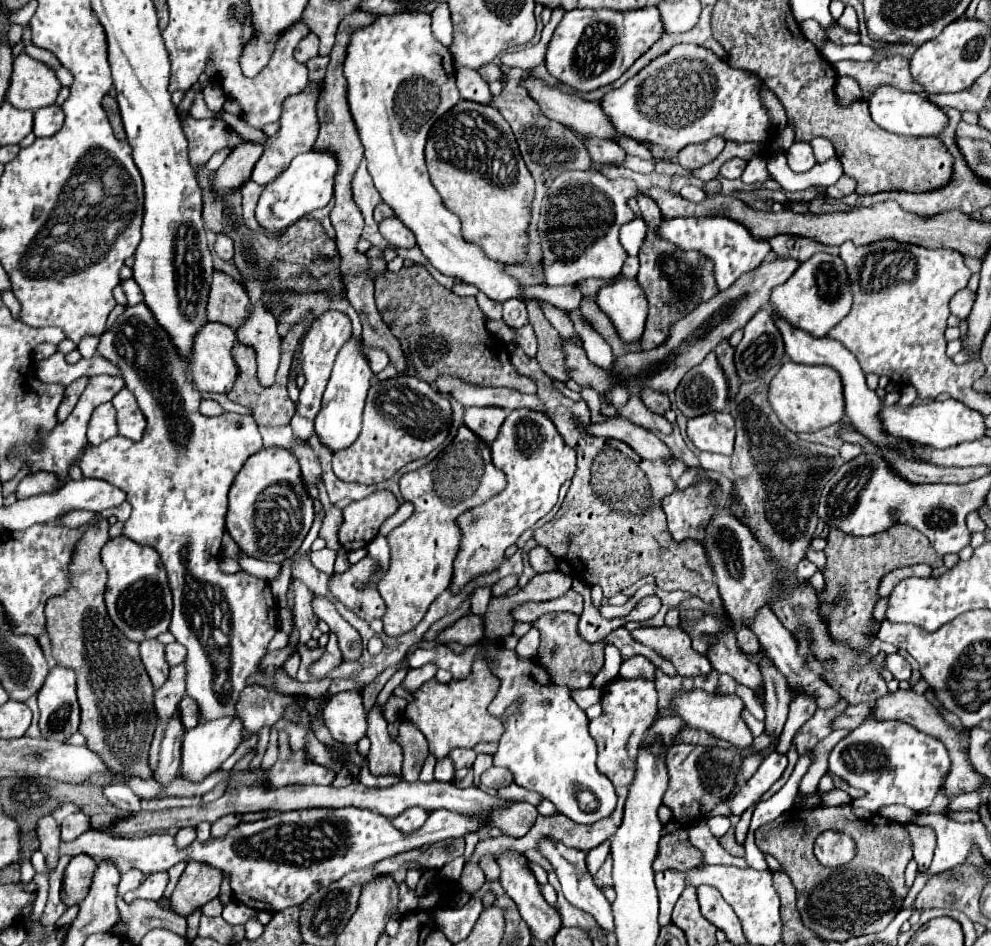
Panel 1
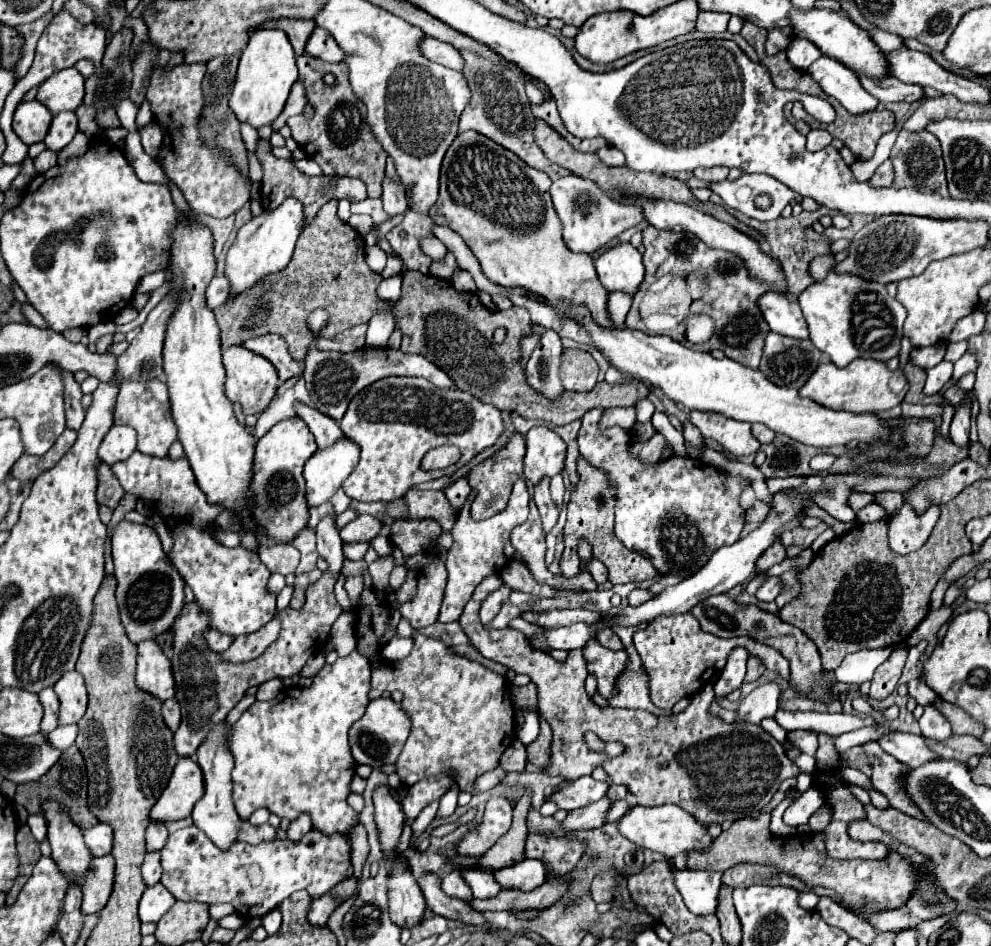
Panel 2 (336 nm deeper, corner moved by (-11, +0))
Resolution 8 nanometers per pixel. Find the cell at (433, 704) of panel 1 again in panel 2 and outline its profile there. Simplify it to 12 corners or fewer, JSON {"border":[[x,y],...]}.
{"border":[[406,620],[404,660],[370,700],[404,694],[402,784],[454,770],[460,790],[516,738],[508,682]]}

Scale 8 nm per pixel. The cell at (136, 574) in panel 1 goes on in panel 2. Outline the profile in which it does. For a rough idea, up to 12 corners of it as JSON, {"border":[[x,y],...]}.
{"border":[[112,532],[118,610],[130,642],[170,630],[184,580],[158,534]]}

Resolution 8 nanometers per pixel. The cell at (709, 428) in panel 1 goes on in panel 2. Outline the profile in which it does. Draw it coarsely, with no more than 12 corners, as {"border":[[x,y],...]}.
{"border":[[690,412],[704,438],[732,456],[754,454],[760,442],[748,422]]}

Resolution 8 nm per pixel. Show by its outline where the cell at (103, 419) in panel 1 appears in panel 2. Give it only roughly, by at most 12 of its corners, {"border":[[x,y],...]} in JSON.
{"border":[[112,426],[98,456],[120,462],[136,450],[132,426]]}

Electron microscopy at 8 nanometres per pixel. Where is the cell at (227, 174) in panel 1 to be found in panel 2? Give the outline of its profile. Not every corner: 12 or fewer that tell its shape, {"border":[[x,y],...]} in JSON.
{"border":[[302,82],[292,86],[282,114],[272,122],[274,130],[290,116],[302,114],[306,106]]}

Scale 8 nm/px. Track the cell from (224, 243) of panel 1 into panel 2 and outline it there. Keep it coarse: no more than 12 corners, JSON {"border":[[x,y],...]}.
{"border":[[216,274],[206,290],[210,308],[224,304],[230,294],[230,282]]}

